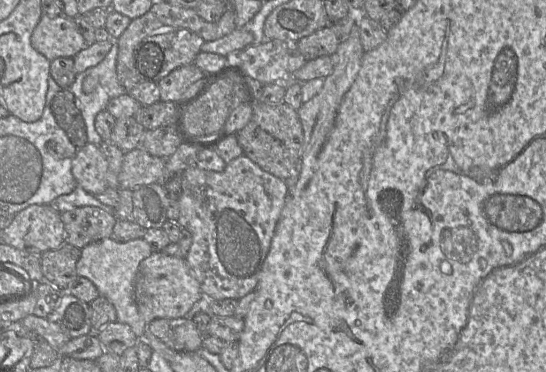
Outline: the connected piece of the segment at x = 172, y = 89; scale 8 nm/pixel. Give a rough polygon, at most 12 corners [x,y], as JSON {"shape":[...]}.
{"shape":[[194,63],[158,82],[160,100],[177,103],[204,72]]}

